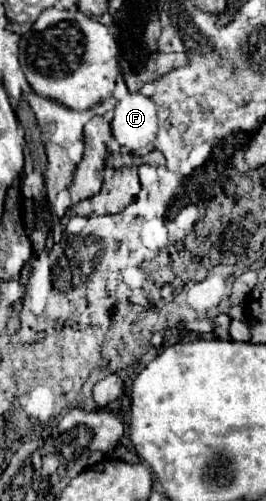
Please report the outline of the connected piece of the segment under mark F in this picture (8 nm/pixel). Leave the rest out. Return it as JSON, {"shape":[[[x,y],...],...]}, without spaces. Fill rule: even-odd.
{"shape":[[[131,93],[123,101],[119,101],[113,111],[108,111],[102,117],[111,123],[113,137],[119,141],[119,145],[127,147],[129,151],[137,151],[137,149],[147,147],[157,135],[157,107],[149,97],[143,97],[141,93]]]}

